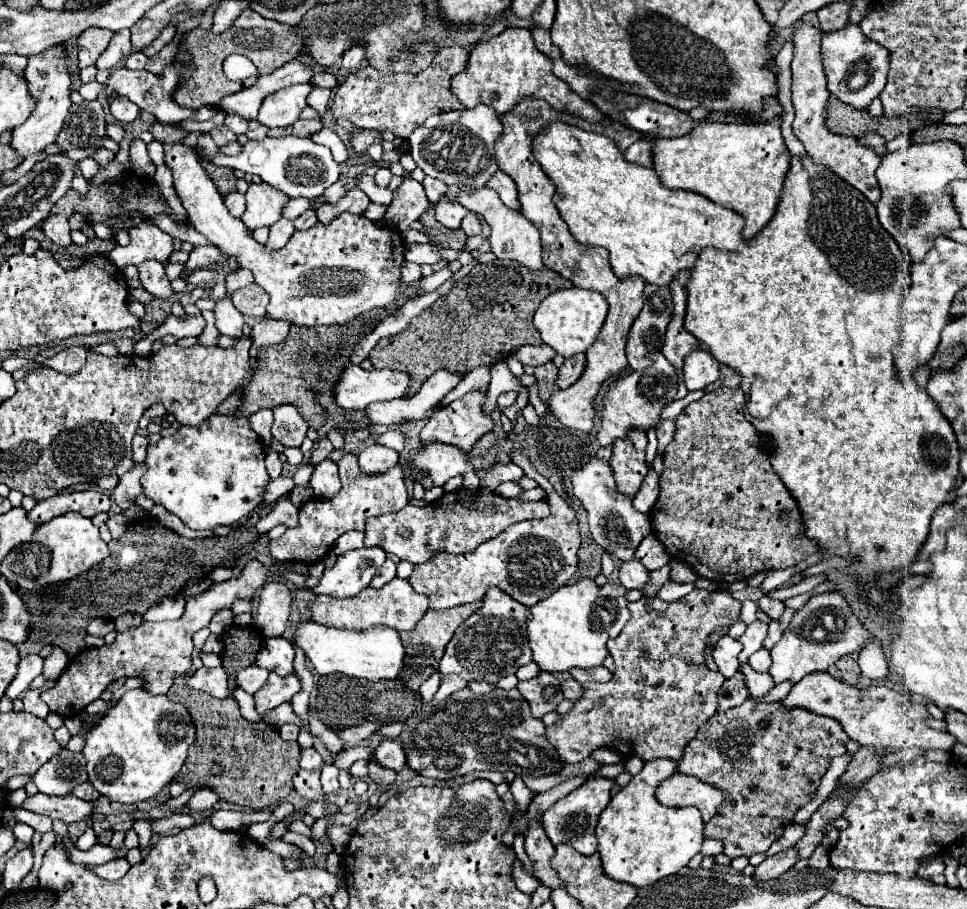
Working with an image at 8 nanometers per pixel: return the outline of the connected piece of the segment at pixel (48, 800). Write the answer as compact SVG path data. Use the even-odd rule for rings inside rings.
M35 793L35 795L29 795L21 807L27 811L33 811L33 813L45 813L51 819L63 819L65 823L79 821L93 813L91 803L77 799L75 795Z

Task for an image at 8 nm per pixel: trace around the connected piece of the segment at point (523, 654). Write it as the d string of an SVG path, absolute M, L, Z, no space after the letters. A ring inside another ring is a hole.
M491 587L483 597L481 611L475 611L465 623L459 625L449 641L445 655L439 663L441 675L459 675L467 683L499 679L515 673L519 667L531 663L531 647L527 647L527 617L529 609L511 599L511 595Z

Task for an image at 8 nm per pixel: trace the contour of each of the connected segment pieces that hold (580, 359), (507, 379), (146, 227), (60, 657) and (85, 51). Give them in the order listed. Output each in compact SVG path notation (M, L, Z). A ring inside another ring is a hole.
M573 355L573 357L565 359L563 367L559 369L557 385L561 389L567 389L571 383L575 383L579 379L579 375L583 375L583 371L585 371L585 355Z
M503 363L491 365L491 385L489 385L487 403L483 403L483 409L487 413L493 413L495 411L495 403L499 399L499 393L503 393L503 391L519 393L521 389L525 389L525 385L507 367L503 369Z
M141 221L137 227L129 229L129 237L131 243L127 247L117 245L109 253L109 259L119 269L127 265L139 265L151 259L165 263L165 259L173 253L173 241L169 239L169 235L151 221Z
M55 647L55 651L53 651L53 653L45 659L45 665L43 665L43 675L45 675L47 679L57 679L57 677L65 671L67 663L69 663L67 653L65 653L63 649Z
M87 29L83 35L79 35L79 69L85 69L89 65L95 65L99 55L107 49L107 43L111 41L113 31L107 29Z

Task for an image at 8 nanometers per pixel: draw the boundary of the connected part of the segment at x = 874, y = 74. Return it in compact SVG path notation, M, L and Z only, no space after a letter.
M845 25L839 31L823 33L823 69L827 75L827 89L841 99L843 103L855 107L855 109L867 109L869 103L879 97L887 83L889 73L889 51L873 43L873 39L867 39L859 25Z

